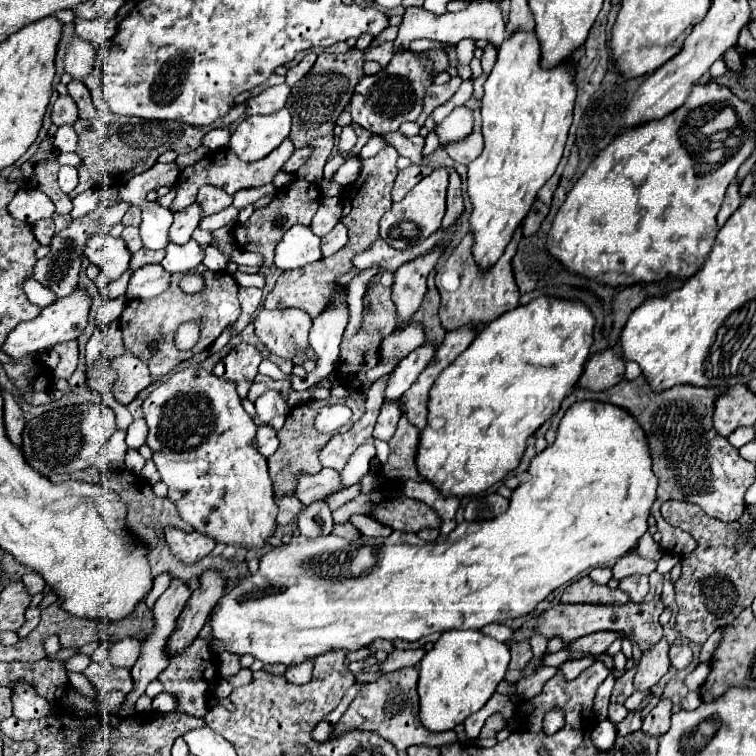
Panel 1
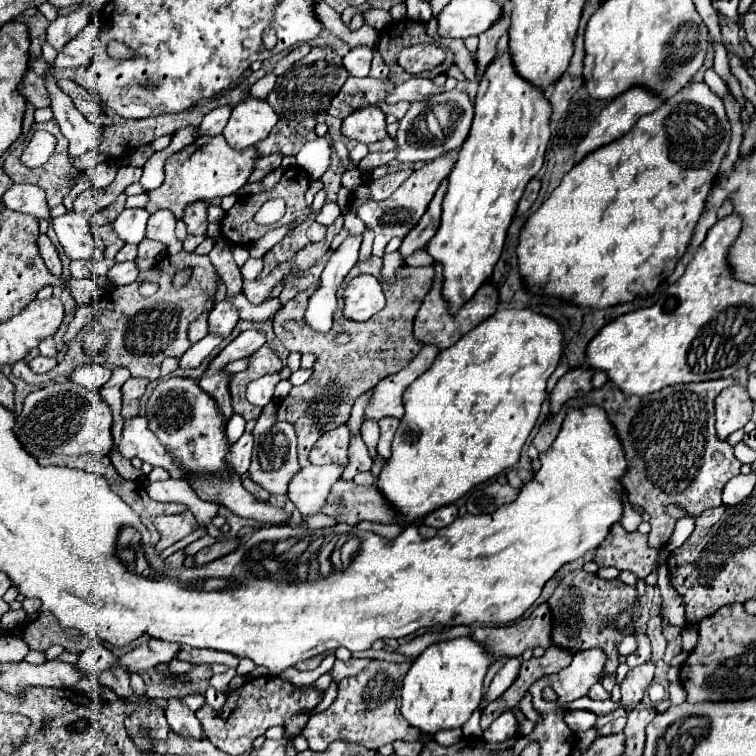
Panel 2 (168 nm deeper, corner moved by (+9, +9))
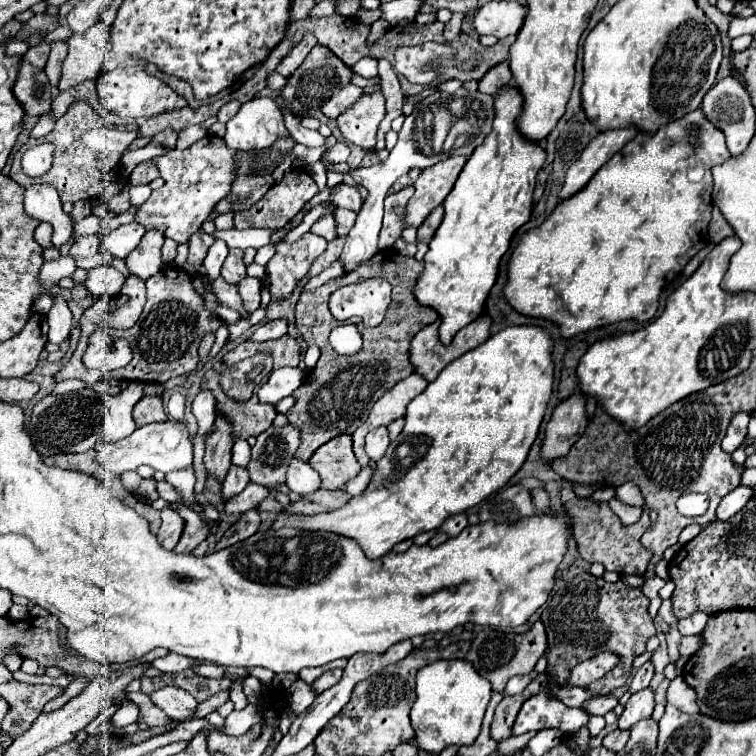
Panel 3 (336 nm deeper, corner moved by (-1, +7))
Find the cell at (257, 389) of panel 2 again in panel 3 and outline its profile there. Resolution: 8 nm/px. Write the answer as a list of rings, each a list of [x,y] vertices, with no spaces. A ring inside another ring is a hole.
[[[281,367],[269,375],[269,381],[259,389],[259,401],[275,405],[283,397],[291,395],[305,379],[305,371],[299,367]]]

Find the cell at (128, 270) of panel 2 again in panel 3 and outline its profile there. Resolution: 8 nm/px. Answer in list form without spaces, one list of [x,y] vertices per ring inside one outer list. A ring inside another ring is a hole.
[[[103,263],[87,273],[83,287],[95,297],[115,297],[125,283],[125,277],[111,265]]]

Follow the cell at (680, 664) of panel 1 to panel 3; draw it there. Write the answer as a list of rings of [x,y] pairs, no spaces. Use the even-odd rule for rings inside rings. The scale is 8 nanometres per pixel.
[[[697,611],[697,613],[693,613],[691,617],[679,621],[679,633],[681,633],[681,635],[701,635],[703,629],[705,629],[707,619],[709,619],[707,613]]]

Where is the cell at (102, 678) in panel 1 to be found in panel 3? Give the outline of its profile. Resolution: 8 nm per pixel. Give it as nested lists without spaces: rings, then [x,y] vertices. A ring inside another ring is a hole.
[[[127,693],[127,697],[131,701],[135,701],[135,705],[139,705],[139,717],[141,721],[145,721],[149,727],[155,727],[155,725],[167,725],[169,717],[165,717],[161,713],[159,707],[153,705],[153,701],[145,695],[145,693]]]

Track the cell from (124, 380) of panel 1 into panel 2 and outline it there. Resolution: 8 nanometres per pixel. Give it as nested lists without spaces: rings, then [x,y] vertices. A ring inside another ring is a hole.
[[[129,377],[123,385],[123,417],[133,417],[137,415],[137,407],[139,407],[139,397],[145,393],[149,379],[141,379],[141,377]]]

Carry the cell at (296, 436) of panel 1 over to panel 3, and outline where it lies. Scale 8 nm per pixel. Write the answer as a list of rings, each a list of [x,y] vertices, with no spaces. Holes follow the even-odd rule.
[[[381,249],[375,253],[369,261],[361,263],[357,269],[313,289],[303,291],[301,301],[297,303],[297,331],[307,343],[315,343],[321,349],[321,357],[317,361],[317,367],[309,371],[305,383],[295,389],[295,407],[287,413],[287,419],[291,425],[295,425],[301,431],[301,445],[295,451],[295,457],[301,461],[309,461],[309,457],[319,449],[323,443],[331,441],[337,435],[353,433],[361,423],[367,421],[367,415],[377,399],[381,399],[395,383],[403,381],[413,373],[413,367],[409,363],[409,343],[411,339],[427,325],[437,321],[437,313],[433,309],[421,307],[413,297],[413,285],[423,271],[423,261],[417,261],[415,257],[405,257],[397,249]],[[361,277],[383,277],[393,287],[391,305],[387,309],[387,317],[383,323],[371,329],[359,329],[363,335],[363,347],[355,355],[339,355],[327,341],[331,329],[341,325],[337,319],[333,319],[327,303],[329,295],[343,285],[357,283]]]

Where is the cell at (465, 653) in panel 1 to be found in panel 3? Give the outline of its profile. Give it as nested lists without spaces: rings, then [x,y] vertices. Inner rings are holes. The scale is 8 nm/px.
[[[465,659],[435,661],[417,673],[417,701],[411,709],[415,747],[439,755],[445,747],[471,745],[481,729],[481,721],[491,697],[491,683],[475,673]]]

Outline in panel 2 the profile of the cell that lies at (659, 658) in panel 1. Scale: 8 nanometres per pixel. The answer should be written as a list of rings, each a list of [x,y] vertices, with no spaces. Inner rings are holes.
[[[647,661],[641,667],[635,667],[627,673],[627,677],[621,683],[621,703],[625,705],[625,709],[631,709],[641,701],[645,689],[653,681],[653,671],[655,671],[655,663]]]

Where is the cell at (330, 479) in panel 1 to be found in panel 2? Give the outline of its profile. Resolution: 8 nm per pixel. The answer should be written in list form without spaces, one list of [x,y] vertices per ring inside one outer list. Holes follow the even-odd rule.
[[[269,403],[255,429],[255,449],[253,449],[253,459],[251,459],[251,467],[249,467],[249,477],[259,483],[263,489],[267,489],[271,495],[287,495],[287,487],[289,487],[289,479],[293,479],[299,471],[301,465],[297,461],[297,443],[295,443],[295,429],[291,423],[283,423],[277,421],[275,417],[275,403]]]

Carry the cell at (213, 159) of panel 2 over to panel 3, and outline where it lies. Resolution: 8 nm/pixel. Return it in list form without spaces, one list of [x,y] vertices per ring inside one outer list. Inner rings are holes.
[[[207,135],[189,149],[171,149],[167,155],[157,157],[161,179],[165,185],[151,193],[151,197],[137,209],[135,221],[141,223],[147,231],[157,229],[175,243],[187,243],[189,237],[199,231],[201,223],[209,217],[211,209],[221,201],[235,179],[233,149],[227,149],[225,141],[215,135]]]

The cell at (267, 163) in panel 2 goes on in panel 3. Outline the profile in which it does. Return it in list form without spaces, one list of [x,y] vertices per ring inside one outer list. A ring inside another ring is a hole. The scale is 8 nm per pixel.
[[[237,175],[237,179],[231,183],[231,193],[215,205],[211,211],[211,217],[219,213],[231,213],[231,211],[245,211],[251,205],[255,205],[271,187],[273,187],[271,175]]]

